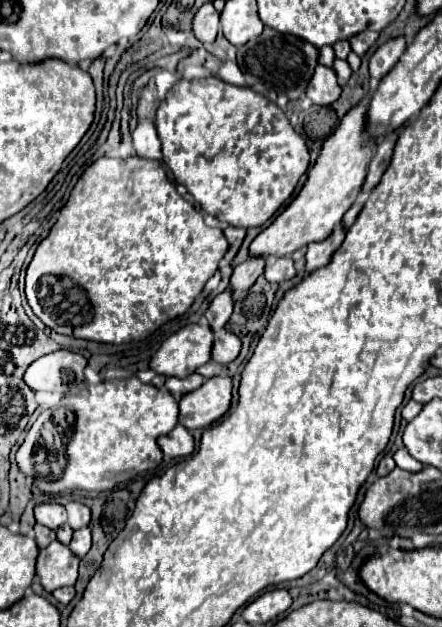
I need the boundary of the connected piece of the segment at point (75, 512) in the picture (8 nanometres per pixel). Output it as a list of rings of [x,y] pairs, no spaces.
[[[70,501],[70,503],[66,503],[66,511],[68,511],[68,525],[72,529],[88,527],[88,523],[90,523],[90,509],[86,505]]]

